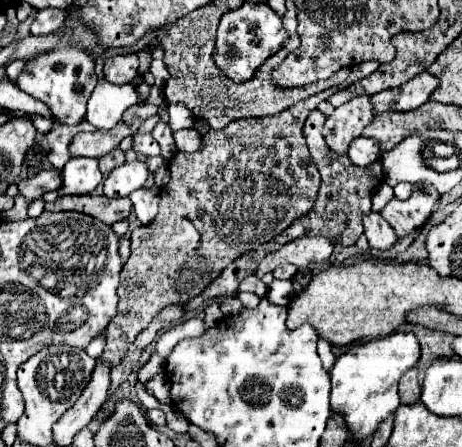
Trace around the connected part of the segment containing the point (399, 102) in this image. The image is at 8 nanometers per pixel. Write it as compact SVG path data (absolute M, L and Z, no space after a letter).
M423 72L399 88L383 90L383 92L371 96L371 102L375 104L377 114L389 112L389 110L407 112L407 110L415 110L415 108L423 106L437 88L439 88L439 80L433 74Z

